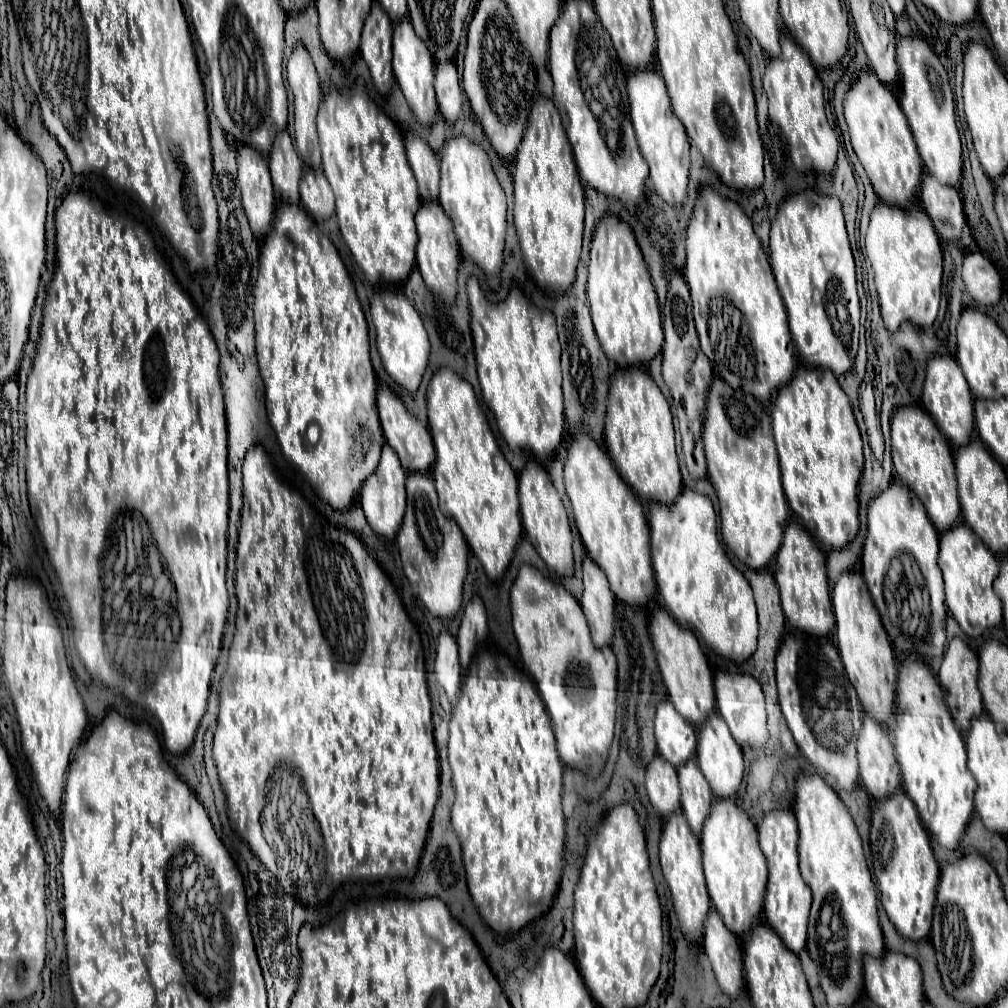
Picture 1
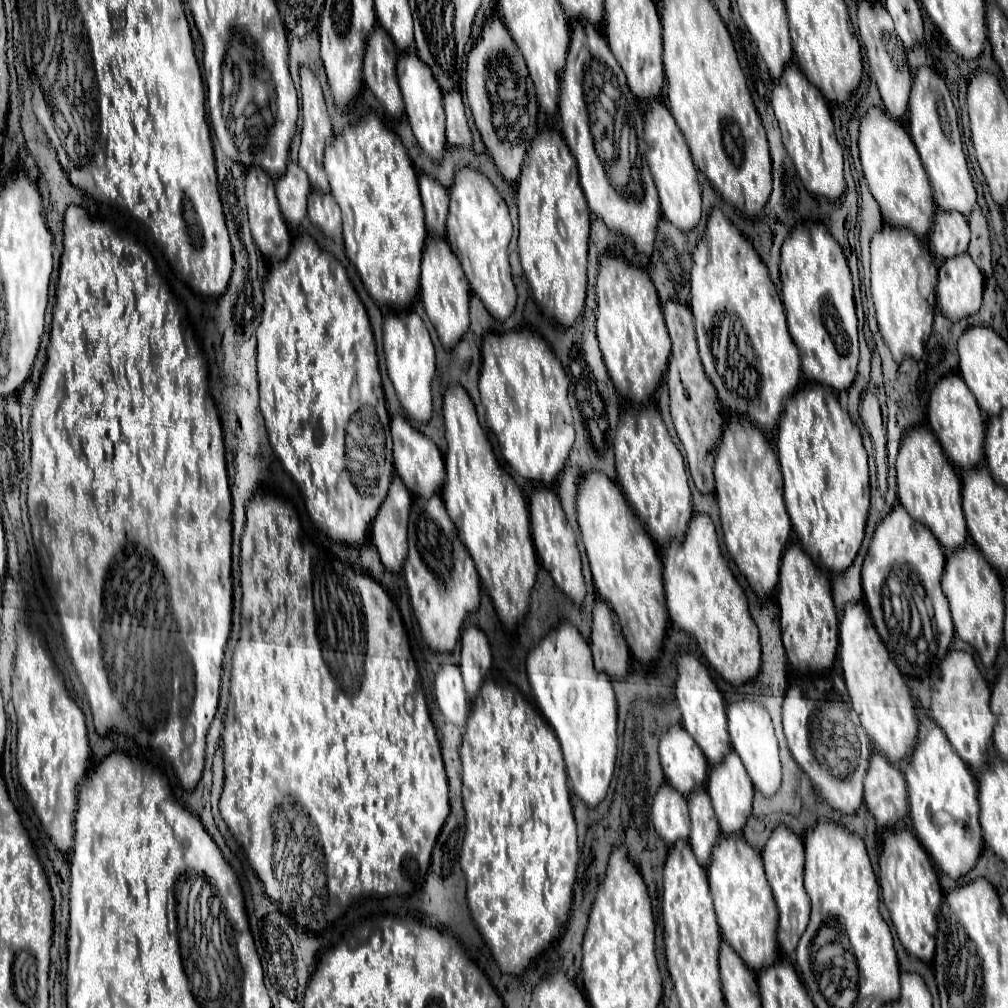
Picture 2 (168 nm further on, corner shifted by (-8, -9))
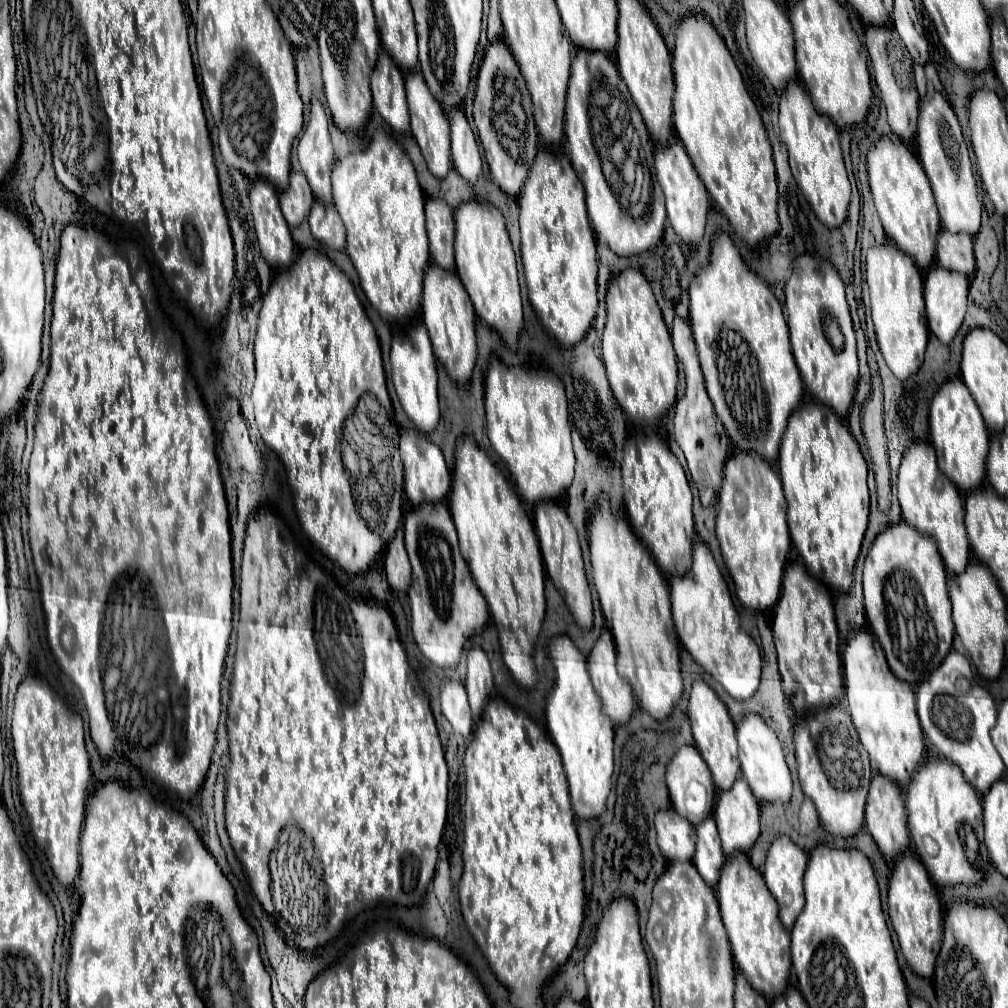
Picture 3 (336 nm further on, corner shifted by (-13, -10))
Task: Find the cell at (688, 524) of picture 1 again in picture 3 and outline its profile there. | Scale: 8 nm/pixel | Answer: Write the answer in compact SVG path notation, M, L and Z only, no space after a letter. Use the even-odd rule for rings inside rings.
M700 539L694 543L694 567L690 567L682 579L670 581L670 599L676 631L684 649L726 689L730 697L750 699L760 683L760 649L754 639L740 629L738 613L732 603L728 585L710 549Z

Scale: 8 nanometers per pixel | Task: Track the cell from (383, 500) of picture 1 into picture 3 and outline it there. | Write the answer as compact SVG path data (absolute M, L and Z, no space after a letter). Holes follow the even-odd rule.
M402 527L398 529L398 535L392 539L392 543L386 549L386 559L384 559L384 569L386 569L386 579L388 585L394 591L406 591L412 579L410 571L410 561L406 555L406 547L402 543Z

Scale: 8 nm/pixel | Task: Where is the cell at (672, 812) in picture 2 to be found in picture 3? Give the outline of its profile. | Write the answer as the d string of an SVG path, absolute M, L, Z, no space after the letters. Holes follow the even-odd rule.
M672 807L656 815L658 847L668 861L692 861L694 855L694 827L682 819Z

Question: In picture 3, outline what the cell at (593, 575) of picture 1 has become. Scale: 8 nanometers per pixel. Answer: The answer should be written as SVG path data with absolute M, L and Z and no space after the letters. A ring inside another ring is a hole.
M604 631L596 641L586 663L594 691L600 697L602 711L610 717L614 727L626 725L636 703L630 685L624 683L624 679L616 671L616 647L608 631Z

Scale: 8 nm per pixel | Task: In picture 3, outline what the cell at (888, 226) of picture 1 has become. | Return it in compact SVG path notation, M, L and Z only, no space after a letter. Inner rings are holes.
M882 245L868 249L866 279L870 287L870 307L878 347L890 371L898 379L908 379L922 365L928 343L922 307L922 273L914 267L914 261L908 255L902 255L894 245Z

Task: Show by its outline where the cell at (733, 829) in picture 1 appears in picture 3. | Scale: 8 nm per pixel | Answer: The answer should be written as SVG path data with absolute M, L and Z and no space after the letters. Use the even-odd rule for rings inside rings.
M748 857L728 859L726 871L718 883L718 903L724 927L728 931L736 967L750 981L750 985L764 997L774 999L788 987L790 977L790 933L778 919L778 905L774 903L762 875L750 865Z

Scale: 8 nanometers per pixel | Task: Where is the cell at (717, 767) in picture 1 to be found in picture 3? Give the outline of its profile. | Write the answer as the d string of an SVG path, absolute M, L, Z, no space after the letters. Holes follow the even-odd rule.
M736 779L730 791L720 791L718 799L716 799L716 809L714 809L714 821L718 827L718 835L722 841L722 849L728 857L732 857L734 853L742 851L748 853L752 849L752 845L756 843L758 835L760 835L760 807L758 801L754 799L746 779Z

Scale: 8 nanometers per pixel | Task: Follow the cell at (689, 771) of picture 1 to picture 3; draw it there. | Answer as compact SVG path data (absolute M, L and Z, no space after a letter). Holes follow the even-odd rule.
M712 817L704 819L698 827L695 827L695 830L698 837L696 837L696 852L692 863L696 865L704 883L708 887L716 889L720 869L726 863L726 855L722 855L722 847L720 847L718 831L714 827L714 819Z

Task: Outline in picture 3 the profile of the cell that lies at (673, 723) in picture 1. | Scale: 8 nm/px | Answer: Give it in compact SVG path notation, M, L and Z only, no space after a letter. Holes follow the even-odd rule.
M688 745L678 749L678 753L672 757L672 761L666 767L666 783L670 789L672 807L676 809L678 815L688 819L694 827L702 823L708 815L712 815L716 787L714 787L714 781L710 779L710 769L706 767L706 761L702 759L702 755L698 755L696 747Z

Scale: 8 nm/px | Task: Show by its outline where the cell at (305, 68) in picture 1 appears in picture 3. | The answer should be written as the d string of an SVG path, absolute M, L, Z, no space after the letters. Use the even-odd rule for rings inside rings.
M312 99L310 121L298 141L296 153L314 197L324 205L330 205L332 203L330 171L334 167L334 149L328 133L328 117L318 99Z

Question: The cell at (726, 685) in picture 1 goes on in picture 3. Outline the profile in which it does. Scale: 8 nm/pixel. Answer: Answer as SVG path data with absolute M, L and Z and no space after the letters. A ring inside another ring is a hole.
M746 715L736 725L736 737L738 737L738 751L740 751L740 763L742 763L742 775L748 781L754 797L760 805L766 803L788 803L792 797L792 779L790 769L786 765L782 745L776 737L776 733L764 723L758 715Z

